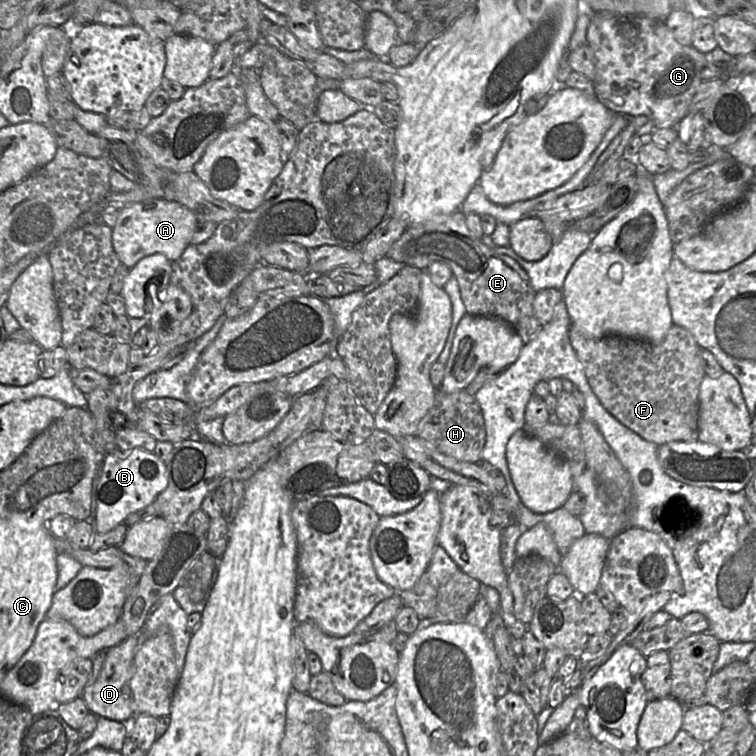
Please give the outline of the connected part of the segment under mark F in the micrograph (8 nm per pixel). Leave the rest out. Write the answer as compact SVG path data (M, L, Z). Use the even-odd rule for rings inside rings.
M571 324L569 339L593 392L622 424L658 446L671 441L697 440L699 388L706 373L701 359L702 348L687 329L673 324L661 343L652 344L617 335L587 338Z

